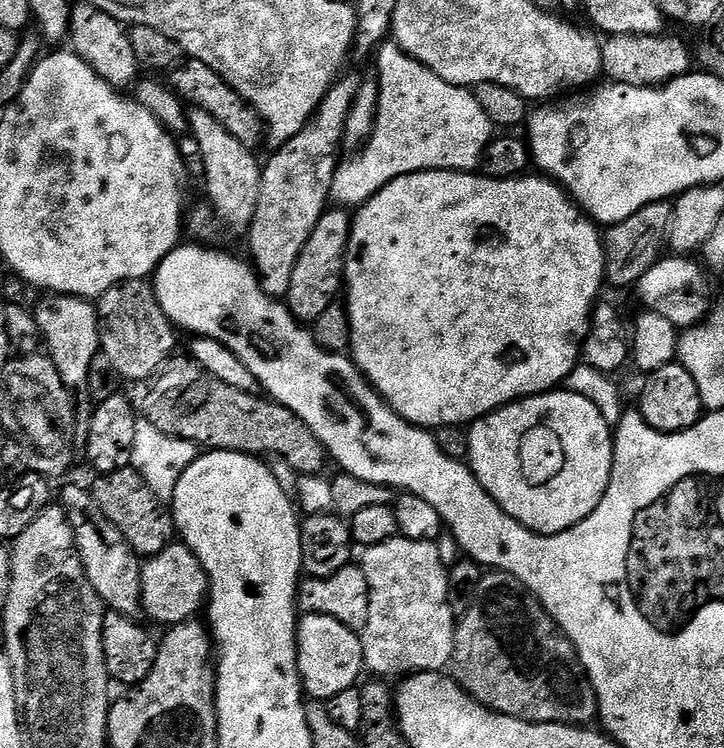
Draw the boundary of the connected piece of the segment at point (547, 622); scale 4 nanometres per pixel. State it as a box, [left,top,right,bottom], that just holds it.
[450,570,598,726]

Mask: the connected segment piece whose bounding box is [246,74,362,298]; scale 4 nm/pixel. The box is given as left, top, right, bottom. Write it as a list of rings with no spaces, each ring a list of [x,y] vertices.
[[[341,75],[332,85],[332,89],[324,96],[324,101],[318,106],[308,125],[304,127],[290,142],[273,151],[272,157],[263,161],[260,169],[260,189],[258,190],[258,210],[254,210],[252,224],[246,229],[248,244],[252,247],[250,263],[260,277],[260,284],[264,287],[267,296],[277,298],[287,297],[290,290],[290,277],[294,274],[294,265],[298,263],[298,254],[302,254],[302,246],[314,234],[314,226],[318,226],[318,218],[329,207],[330,186],[334,182],[334,174],[341,163],[340,148],[344,144],[344,124],[352,109],[352,103],[360,89],[361,77]]]

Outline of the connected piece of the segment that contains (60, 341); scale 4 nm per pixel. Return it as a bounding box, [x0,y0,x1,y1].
[34,294,100,454]

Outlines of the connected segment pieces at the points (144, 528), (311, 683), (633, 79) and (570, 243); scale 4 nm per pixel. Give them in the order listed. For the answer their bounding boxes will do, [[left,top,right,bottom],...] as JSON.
[[91,466,178,558],[296,614,365,702],[602,35,694,88],[344,172,606,430]]

